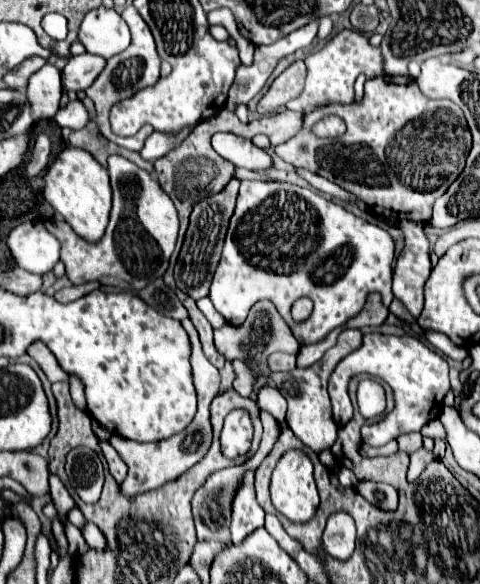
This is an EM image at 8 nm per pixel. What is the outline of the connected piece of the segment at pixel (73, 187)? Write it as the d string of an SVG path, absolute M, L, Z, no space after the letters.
M68 146L58 154L44 178L44 199L72 226L72 230L90 244L102 240L112 208L112 190L106 168L102 168L86 150Z

